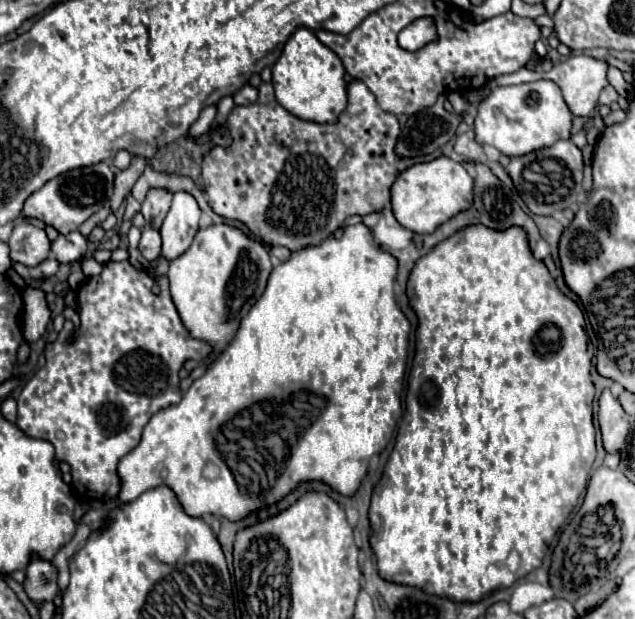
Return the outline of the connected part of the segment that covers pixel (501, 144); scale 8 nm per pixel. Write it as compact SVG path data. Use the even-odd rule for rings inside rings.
M537 80L529 84L497 86L493 88L475 110L475 140L479 144L495 146L505 156L523 156L555 144L559 138L569 138L571 112L559 92L559 86L551 80Z

